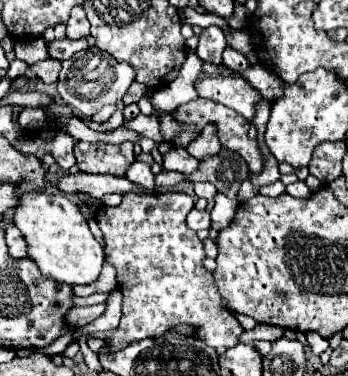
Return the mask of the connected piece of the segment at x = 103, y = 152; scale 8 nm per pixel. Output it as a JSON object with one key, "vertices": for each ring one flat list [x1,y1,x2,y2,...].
{"vertices":[[126,141,120,145,106,143,82,143,74,145,76,167,82,173,110,173,116,177,124,177,128,165,134,163,134,143]]}

